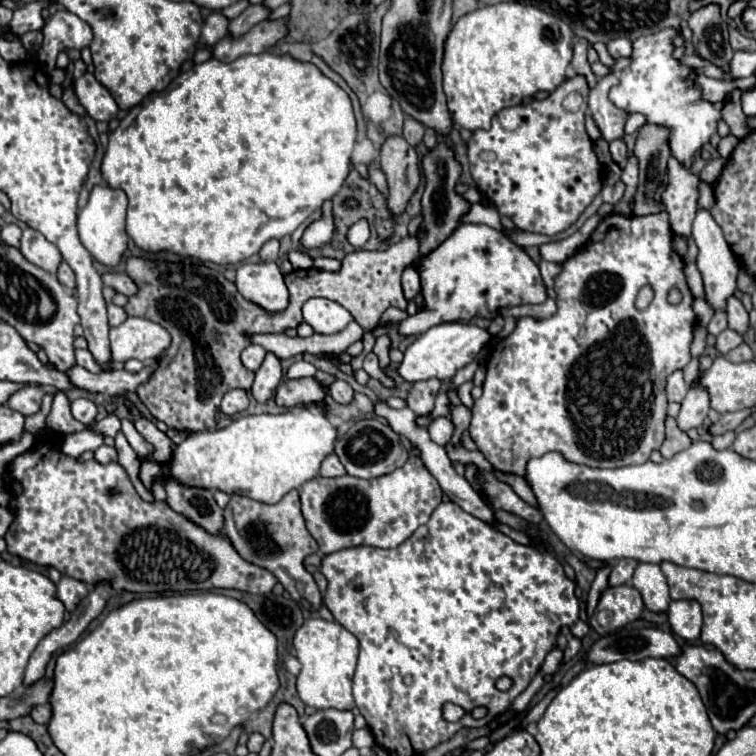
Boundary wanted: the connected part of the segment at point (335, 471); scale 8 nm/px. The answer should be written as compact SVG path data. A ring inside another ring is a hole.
M331 454L325 458L325 462L321 464L321 470L319 470L321 476L343 476L345 474L345 468L343 464L339 462L337 454Z

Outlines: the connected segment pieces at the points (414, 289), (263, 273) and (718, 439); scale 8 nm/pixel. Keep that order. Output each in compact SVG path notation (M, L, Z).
M409 266L403 274L403 280L401 280L401 286L403 286L403 294L405 294L405 300L411 302L419 290L421 290L421 280L419 280L419 274Z
M273 262L241 264L237 268L235 286L245 300L269 312L285 310L285 306L289 304L289 292L285 290L283 274Z
M725 432L725 434L719 434L719 436L715 436L711 444L713 444L717 450L725 450L725 448L731 448L731 444L733 444L735 436L737 436L735 432Z

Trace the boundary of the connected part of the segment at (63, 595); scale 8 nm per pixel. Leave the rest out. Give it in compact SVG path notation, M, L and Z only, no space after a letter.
M63 576L61 582L57 584L57 598L65 604L65 608L69 612L73 612L77 608L77 604L89 594L89 588L87 584L75 580L75 578L69 578L69 576Z

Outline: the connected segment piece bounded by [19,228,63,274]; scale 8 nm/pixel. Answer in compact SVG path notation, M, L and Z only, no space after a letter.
M25 228L23 236L21 236L21 254L33 262L35 266L55 274L63 256L57 250L57 246L53 246L43 234L37 234L37 230L33 228Z

